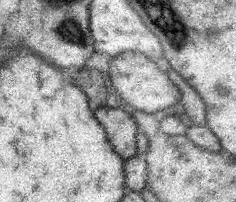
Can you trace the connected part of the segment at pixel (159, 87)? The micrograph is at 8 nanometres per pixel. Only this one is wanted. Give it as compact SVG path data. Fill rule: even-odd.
M133 51L121 53L113 57L108 72L111 76L111 86L116 92L115 98L123 100L132 109L160 115L165 108L174 107L181 102L181 91L177 85L171 82L167 73L159 70L156 60L150 59L147 55Z

